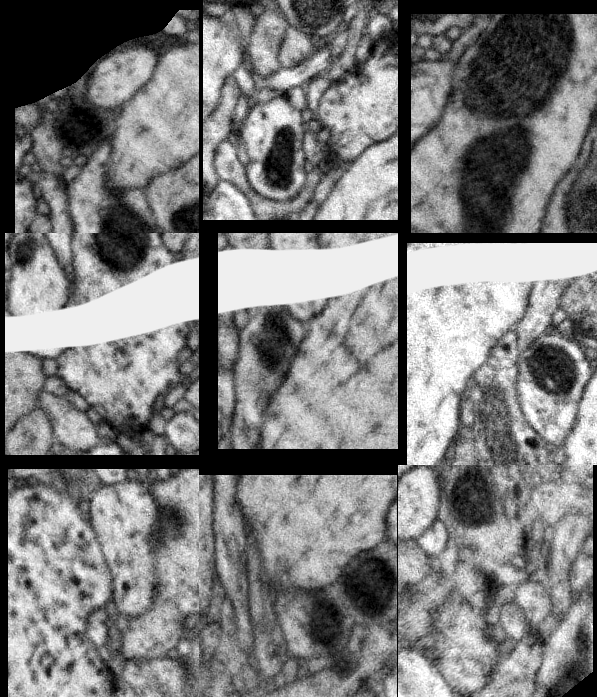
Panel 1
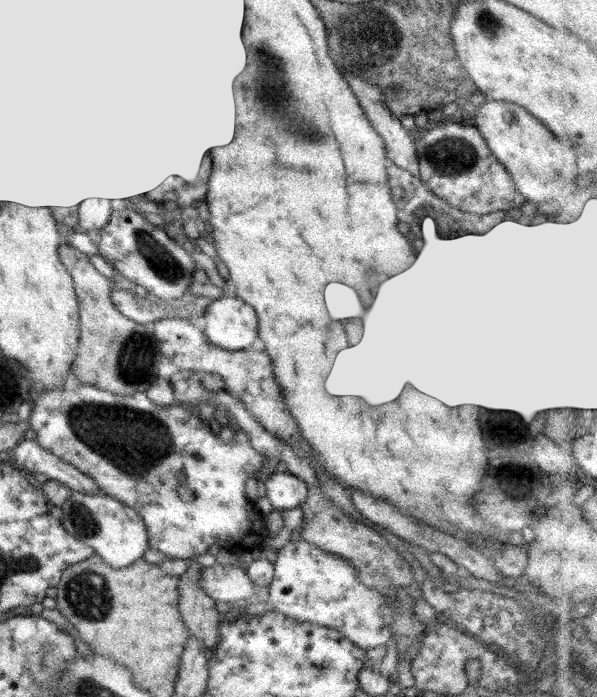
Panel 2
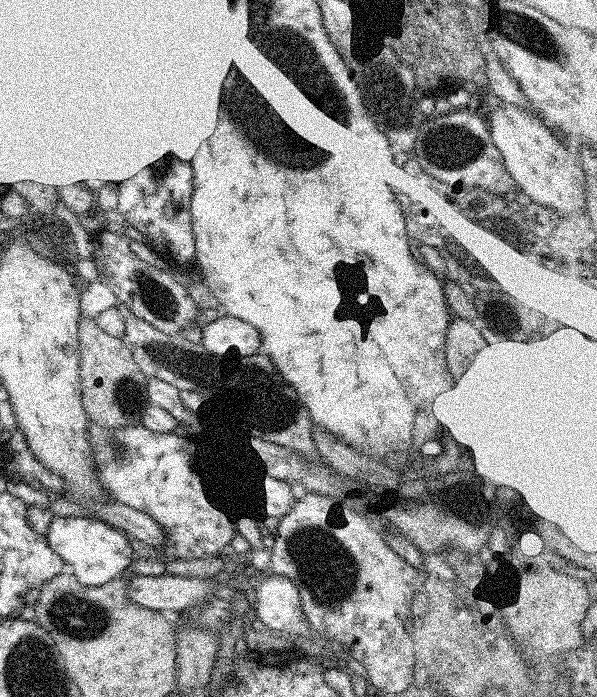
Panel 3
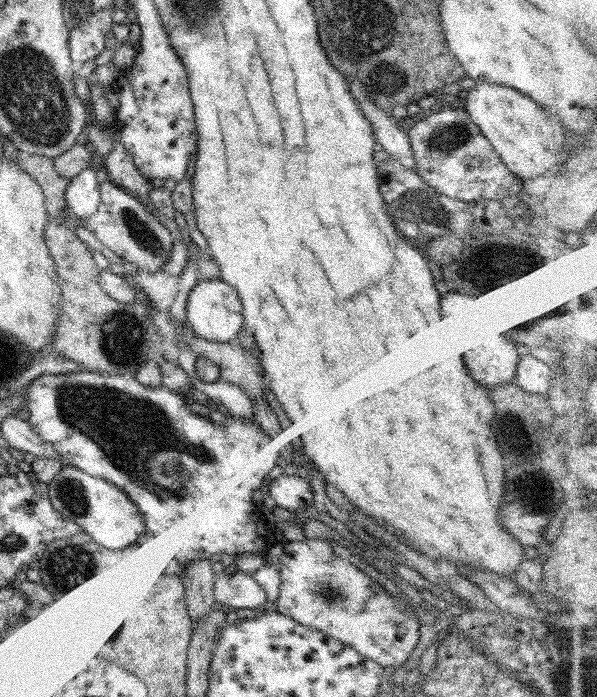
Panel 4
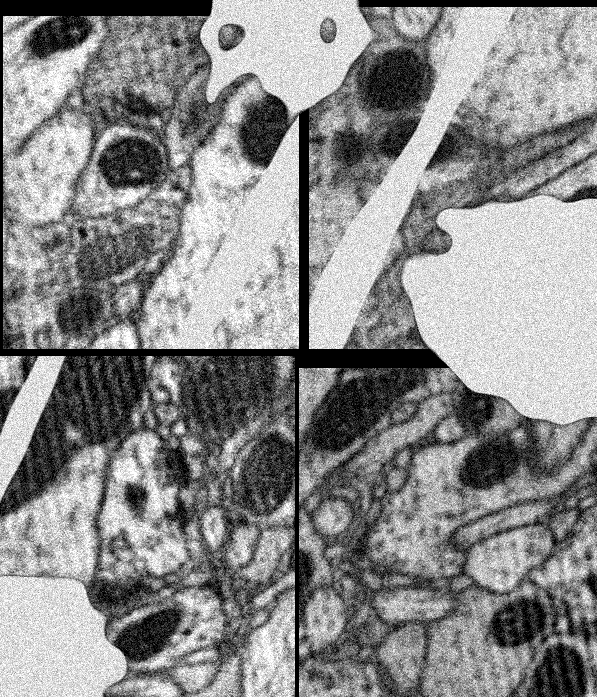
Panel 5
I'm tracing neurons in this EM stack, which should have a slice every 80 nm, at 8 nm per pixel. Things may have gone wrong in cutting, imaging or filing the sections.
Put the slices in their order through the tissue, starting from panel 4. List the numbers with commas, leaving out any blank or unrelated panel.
4, 2, 1, 5, 3

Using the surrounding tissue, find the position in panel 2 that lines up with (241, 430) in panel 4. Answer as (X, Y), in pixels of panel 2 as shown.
(243, 433)

